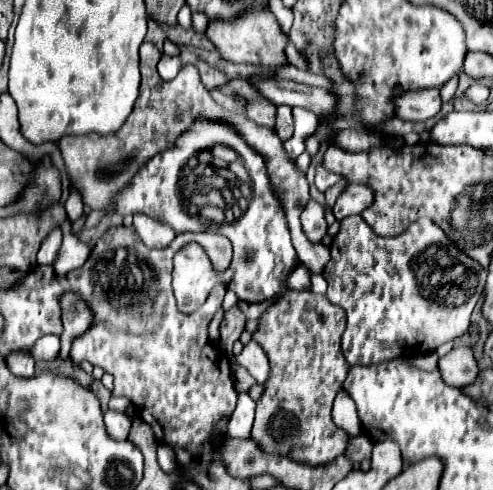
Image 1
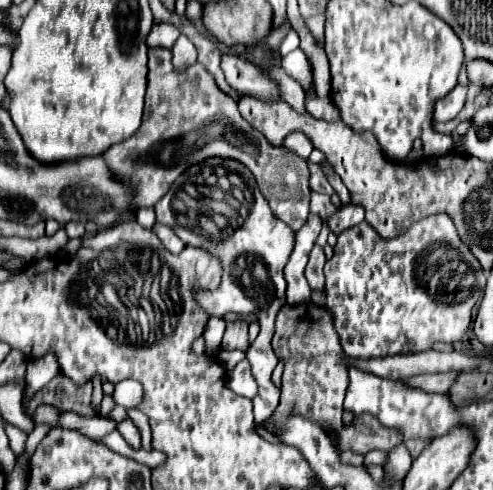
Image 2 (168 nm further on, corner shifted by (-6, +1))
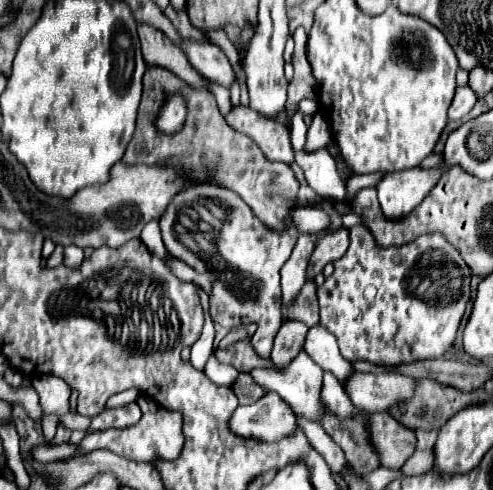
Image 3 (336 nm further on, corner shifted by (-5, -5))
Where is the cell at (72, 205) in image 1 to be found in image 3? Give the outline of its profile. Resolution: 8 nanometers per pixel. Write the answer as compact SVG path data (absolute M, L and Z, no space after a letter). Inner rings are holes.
M77 246L65 248L65 260L63 260L63 264L65 264L67 268L77 268L83 260L85 260L85 258L83 258L83 250L81 250L81 248L77 248Z

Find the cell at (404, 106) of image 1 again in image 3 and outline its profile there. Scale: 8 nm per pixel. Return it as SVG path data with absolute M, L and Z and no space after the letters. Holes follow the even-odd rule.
M469 86L457 88L453 104L449 108L449 120L461 120L465 114L471 112L475 102L477 102L477 96L475 96L475 92Z

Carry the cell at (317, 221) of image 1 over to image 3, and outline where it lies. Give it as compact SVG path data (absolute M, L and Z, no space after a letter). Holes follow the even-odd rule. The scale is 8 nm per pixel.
M299 236L297 244L293 248L291 258L285 262L285 266L281 268L281 288L283 288L283 314L285 308L289 306L289 300L293 300L293 296L297 296L297 292L301 290L301 286L305 284L305 268L309 264L311 252L315 248L315 240L313 236Z

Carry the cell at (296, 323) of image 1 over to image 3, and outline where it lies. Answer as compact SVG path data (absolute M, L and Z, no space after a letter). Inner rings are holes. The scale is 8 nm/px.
M387 412L368 416L371 442L377 444L377 452L381 452L381 466L399 470L415 452L415 432L393 420Z

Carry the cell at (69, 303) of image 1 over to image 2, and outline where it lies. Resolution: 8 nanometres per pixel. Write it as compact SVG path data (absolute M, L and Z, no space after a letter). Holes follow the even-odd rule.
M52 352L46 354L46 356L42 356L42 358L28 360L26 380L30 382L30 398L34 396L34 392L38 392L38 390L42 390L44 386L48 386L58 374L60 374L58 356L52 354Z

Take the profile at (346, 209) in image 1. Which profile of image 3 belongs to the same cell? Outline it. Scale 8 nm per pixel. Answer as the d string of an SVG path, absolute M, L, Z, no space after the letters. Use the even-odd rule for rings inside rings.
M339 228L337 232L329 232L329 236L319 238L307 266L307 280L313 280L319 272L323 272L325 264L337 262L347 252L347 246L349 246L349 232L345 228Z

